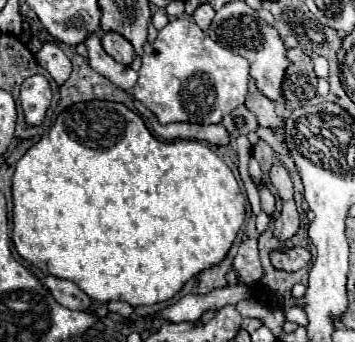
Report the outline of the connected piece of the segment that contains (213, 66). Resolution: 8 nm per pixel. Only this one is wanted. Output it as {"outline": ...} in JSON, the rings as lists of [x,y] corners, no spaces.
{"outline":[[[175,18],[159,30],[153,44],[145,44],[133,96],[149,108],[161,124],[219,124],[225,114],[245,102],[247,82],[249,62],[245,58],[221,48],[193,20]]]}

